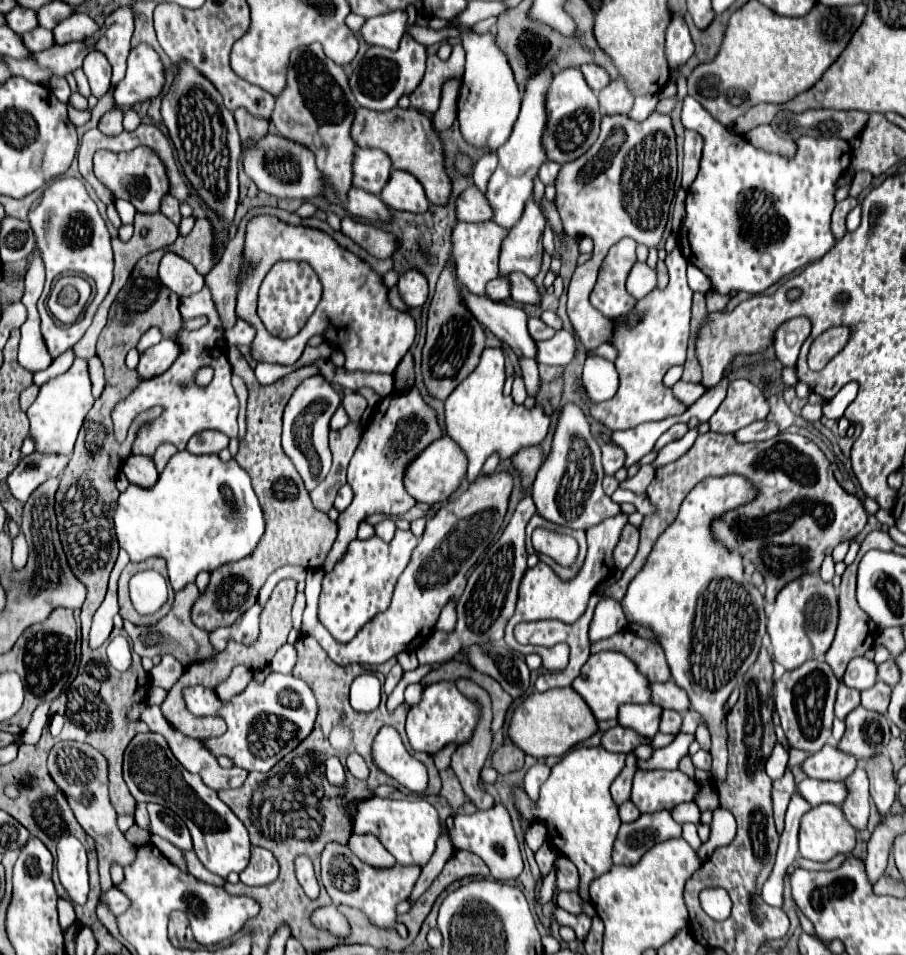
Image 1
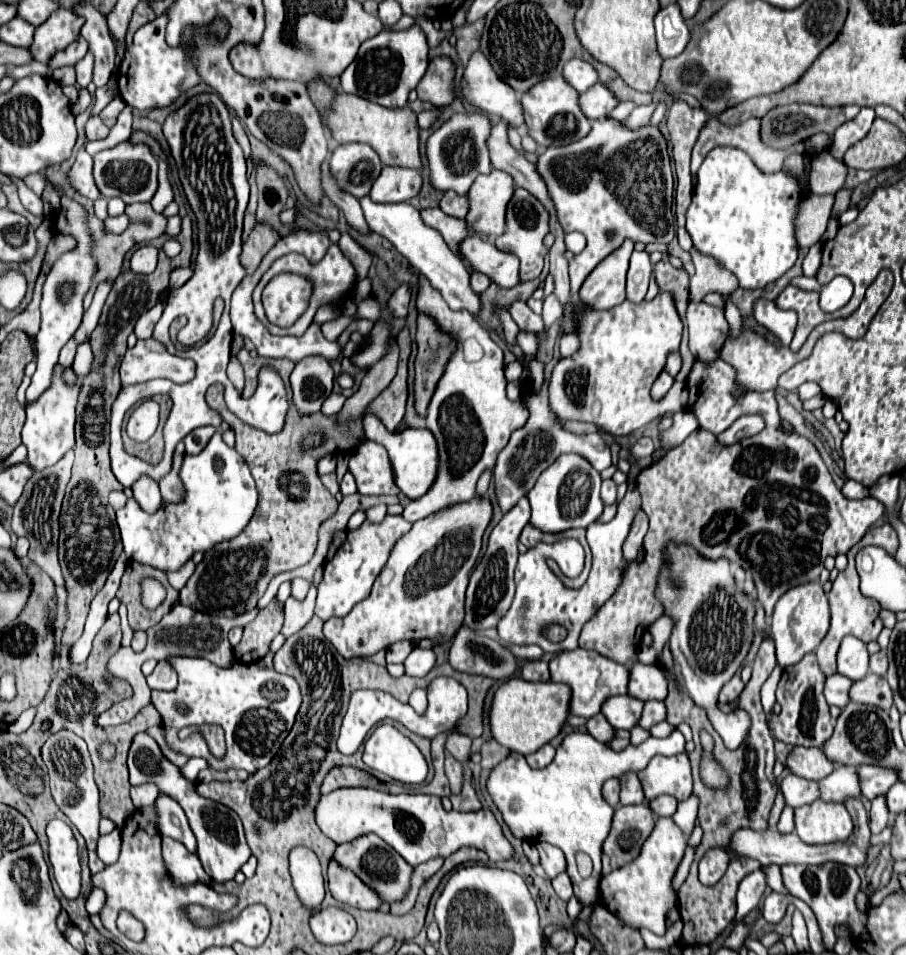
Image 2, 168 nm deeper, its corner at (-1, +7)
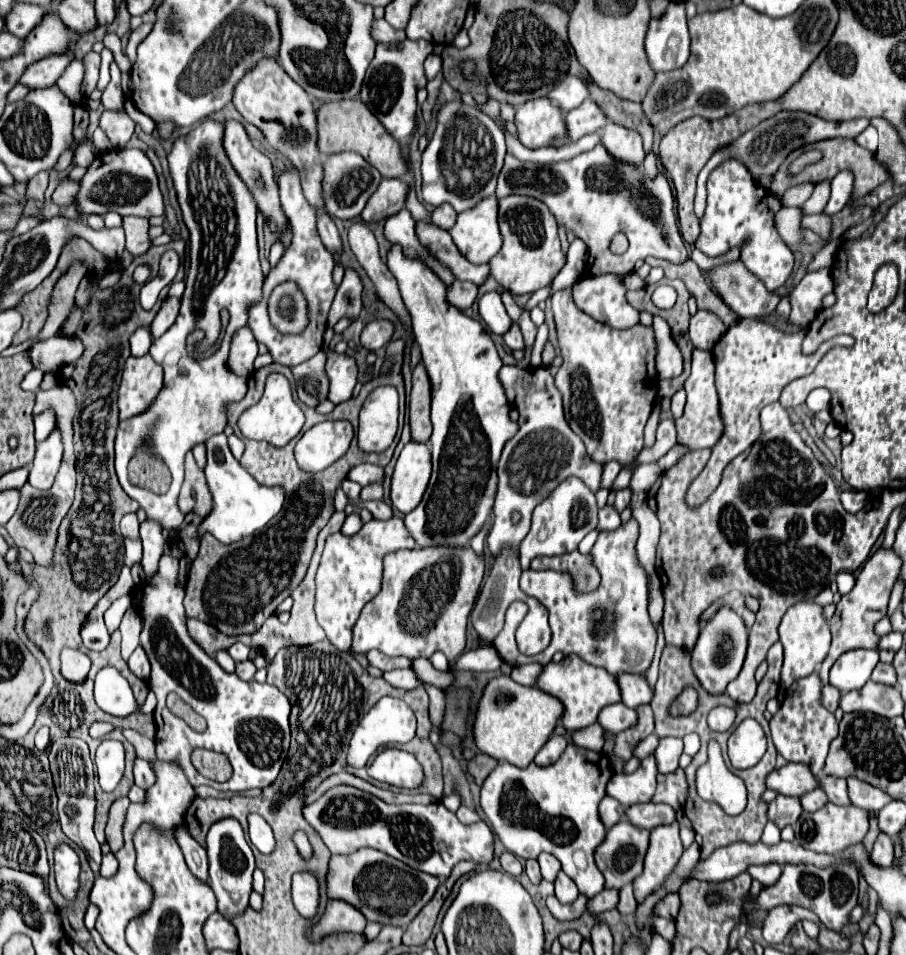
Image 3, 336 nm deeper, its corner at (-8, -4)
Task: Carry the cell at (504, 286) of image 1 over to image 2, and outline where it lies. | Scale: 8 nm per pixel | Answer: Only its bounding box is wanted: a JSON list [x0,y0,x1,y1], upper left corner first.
[471,272,491,292]

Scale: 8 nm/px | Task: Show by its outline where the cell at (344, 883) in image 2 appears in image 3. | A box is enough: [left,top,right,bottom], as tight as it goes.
[310,899,366,939]

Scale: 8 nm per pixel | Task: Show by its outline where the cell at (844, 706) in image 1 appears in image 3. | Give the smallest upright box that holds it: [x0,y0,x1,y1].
[822,685,840,711]

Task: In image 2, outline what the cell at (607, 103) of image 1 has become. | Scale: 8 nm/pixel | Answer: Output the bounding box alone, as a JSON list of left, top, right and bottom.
[579,84,619,120]

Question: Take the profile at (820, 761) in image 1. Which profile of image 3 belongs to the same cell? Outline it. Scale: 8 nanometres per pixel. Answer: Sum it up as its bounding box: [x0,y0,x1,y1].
[768,763,820,797]

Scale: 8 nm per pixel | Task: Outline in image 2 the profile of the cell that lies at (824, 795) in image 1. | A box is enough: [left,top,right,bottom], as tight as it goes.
[779,774,819,808]

